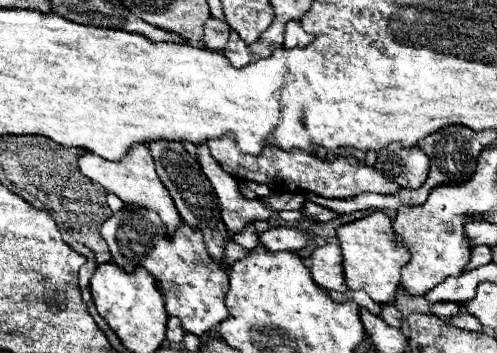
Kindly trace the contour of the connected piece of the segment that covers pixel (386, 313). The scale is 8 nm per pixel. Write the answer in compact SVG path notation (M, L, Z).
M382 304L380 318L382 318L388 326L394 326L394 328L400 328L400 324L402 324L402 316L400 316L400 312L398 312L392 304Z

